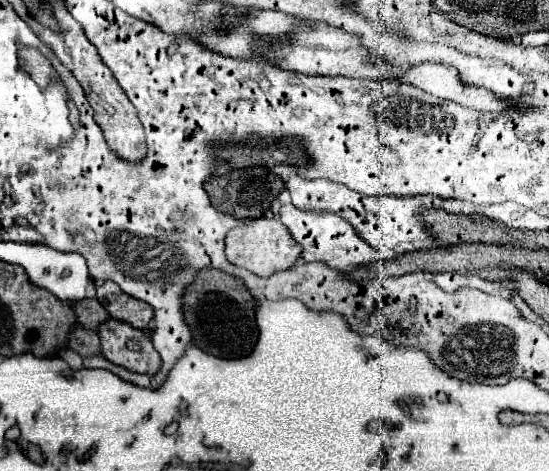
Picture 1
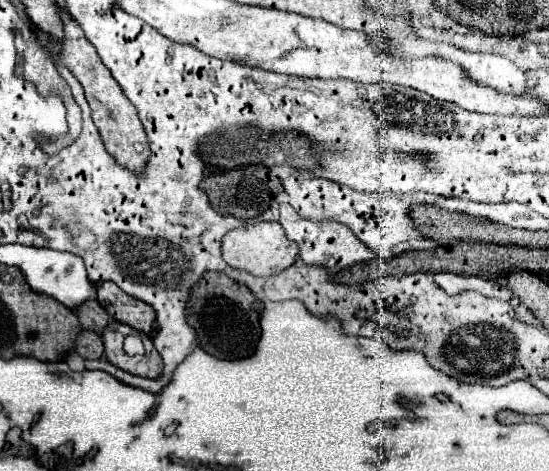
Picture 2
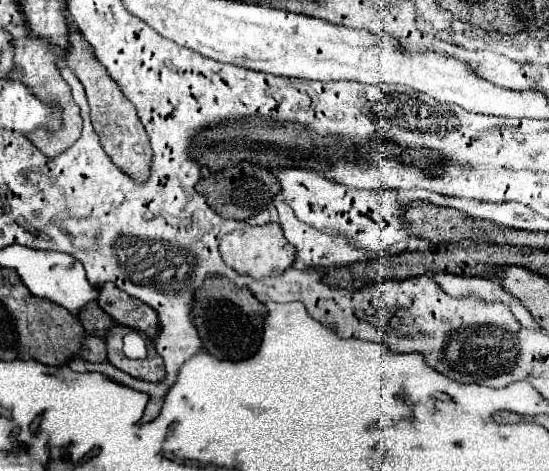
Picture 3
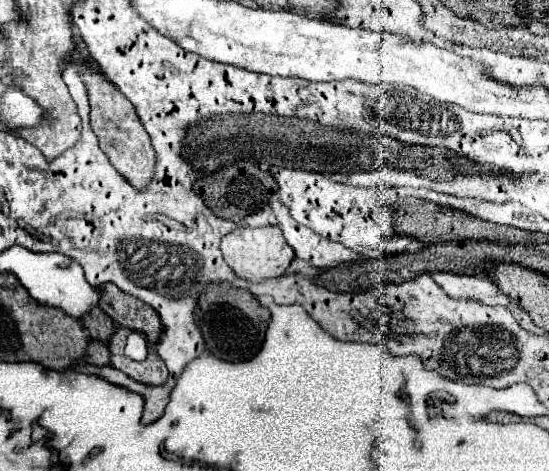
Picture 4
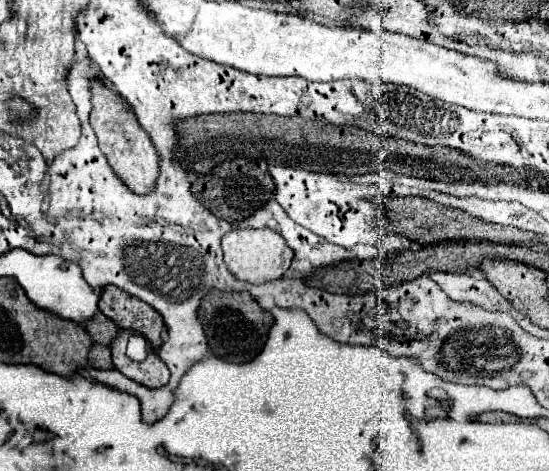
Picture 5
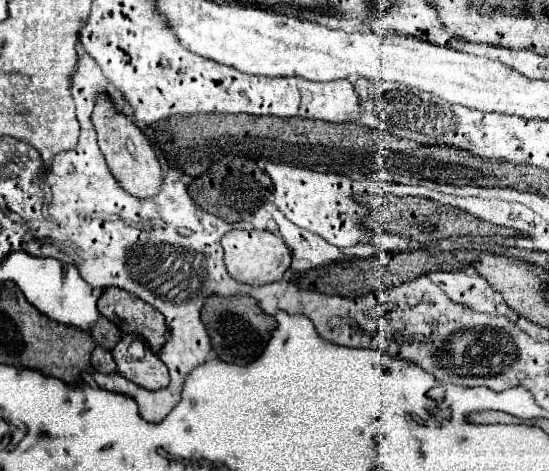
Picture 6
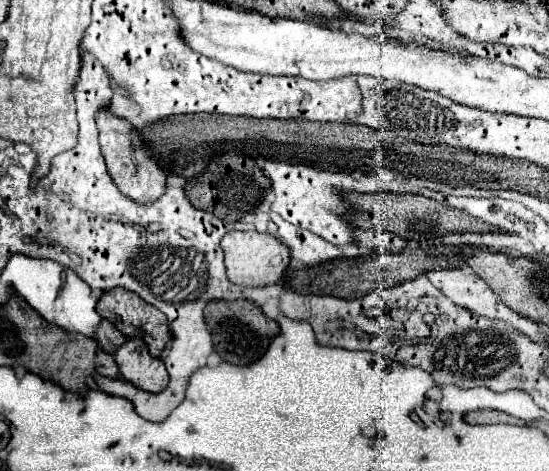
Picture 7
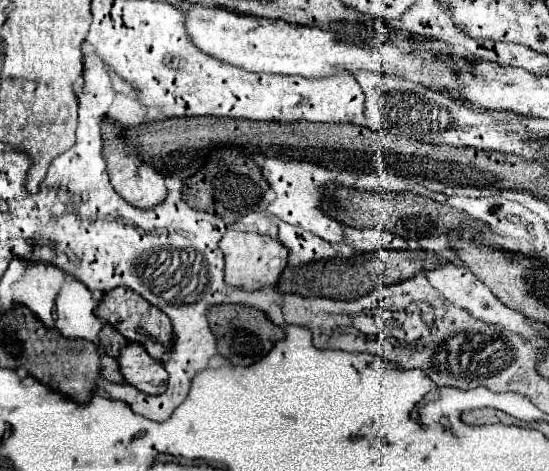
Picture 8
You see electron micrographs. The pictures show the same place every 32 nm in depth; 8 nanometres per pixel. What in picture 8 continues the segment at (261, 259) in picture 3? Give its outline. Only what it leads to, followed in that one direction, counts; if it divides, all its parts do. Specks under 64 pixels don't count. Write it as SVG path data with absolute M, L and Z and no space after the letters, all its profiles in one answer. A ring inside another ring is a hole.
M230 230L220 240L220 248L226 260L226 282L232 286L240 286L244 290L258 290L266 286L274 286L288 264L288 250L272 236L258 232L236 232Z

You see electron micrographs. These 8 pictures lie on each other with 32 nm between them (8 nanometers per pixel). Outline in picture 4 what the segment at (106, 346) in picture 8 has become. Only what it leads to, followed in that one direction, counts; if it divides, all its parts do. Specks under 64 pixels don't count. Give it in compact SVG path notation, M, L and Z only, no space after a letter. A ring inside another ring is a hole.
M98 306L90 308L90 312L86 316L82 316L82 324L88 330L90 338L96 338L96 340L102 340L102 342L108 342L108 338L116 330L110 316L106 316Z

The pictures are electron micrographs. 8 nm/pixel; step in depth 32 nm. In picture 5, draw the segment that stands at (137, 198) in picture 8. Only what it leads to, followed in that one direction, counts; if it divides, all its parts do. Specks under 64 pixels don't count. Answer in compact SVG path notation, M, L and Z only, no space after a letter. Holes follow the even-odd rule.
M92 80L90 92L92 92L90 124L98 136L100 150L106 154L110 166L130 190L134 190L136 194L150 192L158 176L158 154L150 142L150 136L140 126L132 106L102 80Z

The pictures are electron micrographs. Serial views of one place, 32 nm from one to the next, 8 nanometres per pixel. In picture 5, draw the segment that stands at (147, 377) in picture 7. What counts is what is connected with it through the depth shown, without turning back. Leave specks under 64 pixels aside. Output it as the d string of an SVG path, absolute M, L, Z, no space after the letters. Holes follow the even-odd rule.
M120 330L118 336L114 338L114 344L110 346L114 368L120 370L124 376L132 378L134 382L144 384L148 388L160 388L160 386L164 386L168 382L168 368L158 358L156 350L152 346L148 346L146 360L144 362L134 362L134 360L130 360L124 354L128 338L130 338L130 332L128 330Z

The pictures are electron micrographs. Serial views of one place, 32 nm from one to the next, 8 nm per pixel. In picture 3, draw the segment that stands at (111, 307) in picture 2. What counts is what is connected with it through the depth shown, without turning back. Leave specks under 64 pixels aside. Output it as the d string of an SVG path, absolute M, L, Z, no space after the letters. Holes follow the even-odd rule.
M106 282L98 292L98 304L104 312L108 312L118 324L130 326L138 332L144 332L150 340L156 336L158 328L158 316L156 312L140 302L138 298L128 296L124 290L120 290L116 284Z

